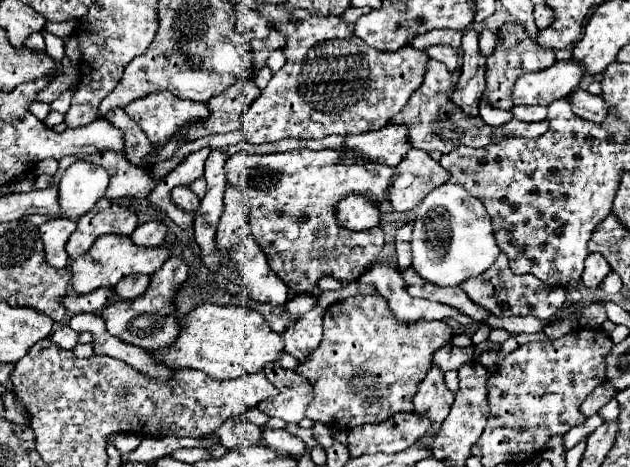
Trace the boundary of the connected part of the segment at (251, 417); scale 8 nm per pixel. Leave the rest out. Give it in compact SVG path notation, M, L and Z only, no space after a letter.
M251 408L251 410L247 410L247 412L241 416L241 420L243 420L243 422L257 424L257 426L263 426L263 424L267 424L269 416L267 416L267 414L263 414L263 412L261 412L261 410L257 410L257 408Z

